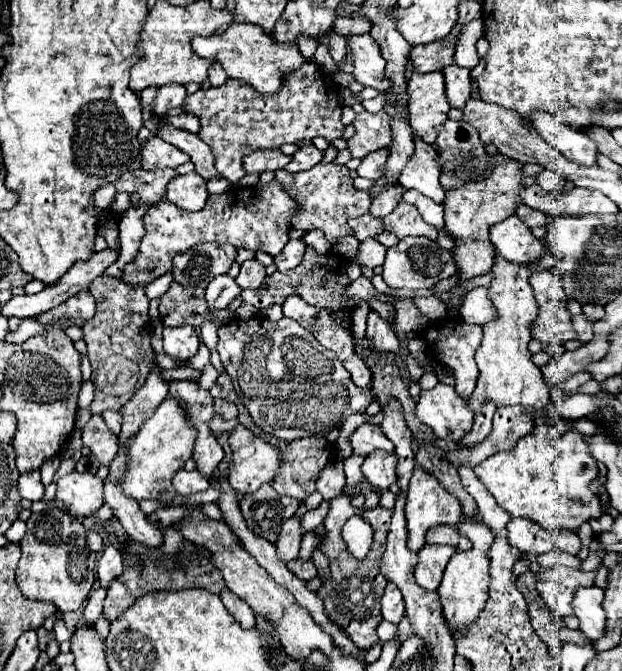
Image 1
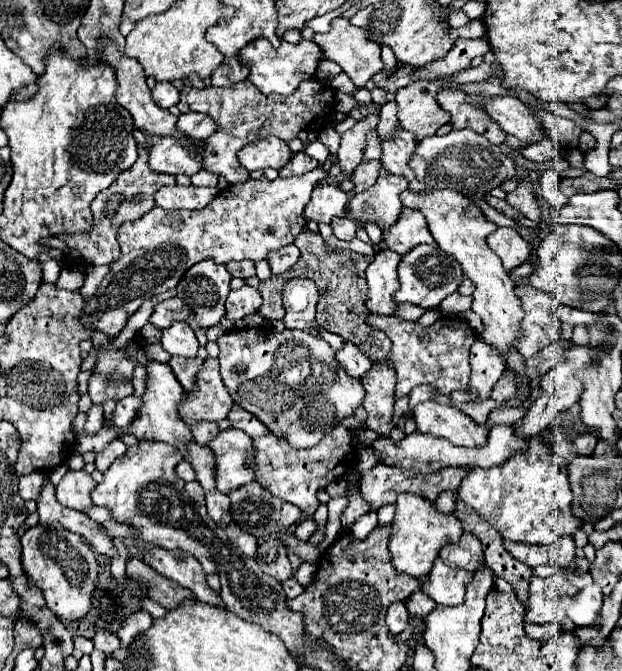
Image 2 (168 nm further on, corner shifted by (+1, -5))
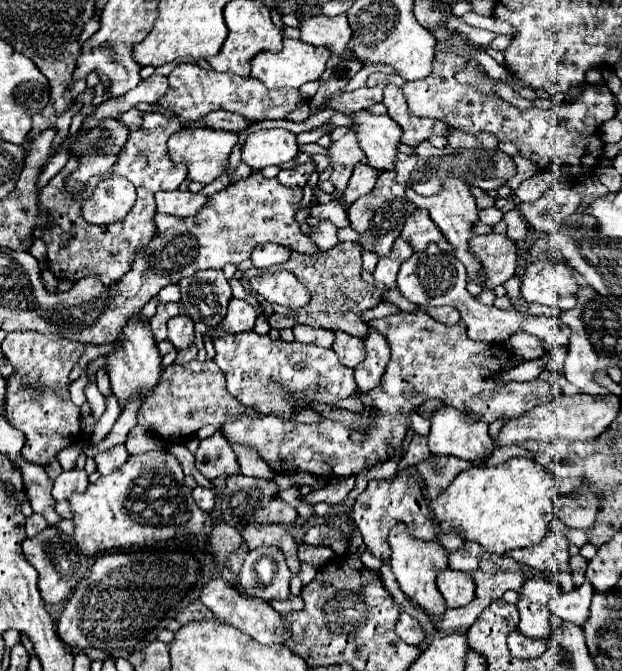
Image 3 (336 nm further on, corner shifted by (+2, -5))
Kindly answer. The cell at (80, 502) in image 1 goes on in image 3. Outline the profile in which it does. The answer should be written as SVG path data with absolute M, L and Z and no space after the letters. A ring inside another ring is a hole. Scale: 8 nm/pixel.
M80 469L62 471L58 475L58 479L54 481L52 497L56 501L62 501L62 499L68 499L72 493L84 493L86 487L88 487L88 475L86 475L86 471L80 471Z

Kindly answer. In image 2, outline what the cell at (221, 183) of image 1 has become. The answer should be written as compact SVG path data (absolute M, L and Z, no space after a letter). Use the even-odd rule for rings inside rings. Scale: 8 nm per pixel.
M201 170L191 177L191 183L198 187L215 187L218 185L218 177L208 171Z

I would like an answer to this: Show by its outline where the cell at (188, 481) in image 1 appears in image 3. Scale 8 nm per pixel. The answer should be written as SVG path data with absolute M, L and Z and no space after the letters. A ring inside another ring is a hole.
M196 487L194 491L192 491L192 497L196 499L196 503L198 503L198 507L202 509L202 511L212 511L214 509L214 491L212 489L204 489L204 487Z

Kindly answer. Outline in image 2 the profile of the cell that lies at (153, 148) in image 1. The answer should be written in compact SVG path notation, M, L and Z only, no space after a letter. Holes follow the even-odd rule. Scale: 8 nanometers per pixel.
M159 139L149 149L149 167L157 173L193 175L201 171L201 161L193 159L183 145L173 139Z

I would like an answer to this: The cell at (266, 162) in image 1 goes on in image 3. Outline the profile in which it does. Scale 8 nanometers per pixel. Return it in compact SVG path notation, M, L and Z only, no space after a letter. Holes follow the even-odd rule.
M262 129L248 135L242 147L242 161L252 169L284 165L298 155L296 135L286 129Z

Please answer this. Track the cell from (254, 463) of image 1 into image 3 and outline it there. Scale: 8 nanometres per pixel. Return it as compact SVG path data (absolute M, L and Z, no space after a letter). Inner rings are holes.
M214 433L212 437L200 441L200 447L196 451L196 469L206 479L216 479L224 473L236 475L240 471L236 453L228 447L228 441L222 433Z

